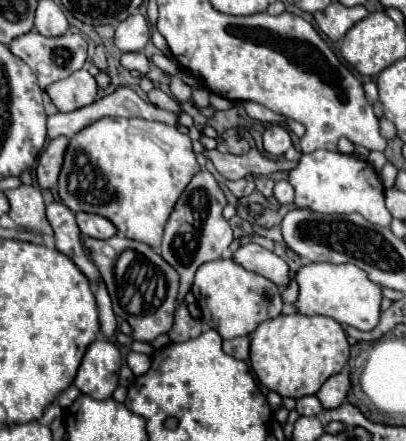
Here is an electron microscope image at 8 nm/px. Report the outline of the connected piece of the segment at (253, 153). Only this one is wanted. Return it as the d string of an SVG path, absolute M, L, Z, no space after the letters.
M193 140L193 152L203 154L207 160L211 160L219 174L223 174L227 180L239 180L251 174L273 174L273 172L289 172L297 168L297 162L287 160L267 160L259 154L257 148L251 148L243 156L233 154L221 154L219 150L207 150L201 146L201 142Z

